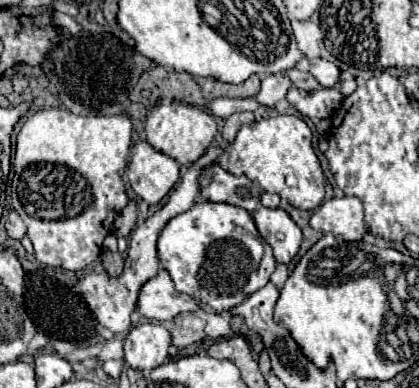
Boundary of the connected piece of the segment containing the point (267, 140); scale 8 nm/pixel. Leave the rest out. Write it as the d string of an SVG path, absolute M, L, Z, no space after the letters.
M273 116L247 124L231 142L227 172L233 176L247 176L265 192L279 194L299 210L315 210L325 196L325 178L319 158L313 152L311 138L309 126L297 116Z

